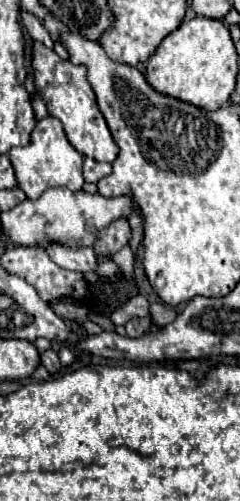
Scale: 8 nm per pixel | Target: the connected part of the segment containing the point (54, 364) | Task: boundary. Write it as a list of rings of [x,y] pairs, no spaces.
[[[47,349],[47,351],[41,353],[41,363],[45,365],[45,369],[47,369],[51,375],[55,375],[55,373],[61,369],[59,357],[57,357],[57,353],[55,353],[53,349]]]

